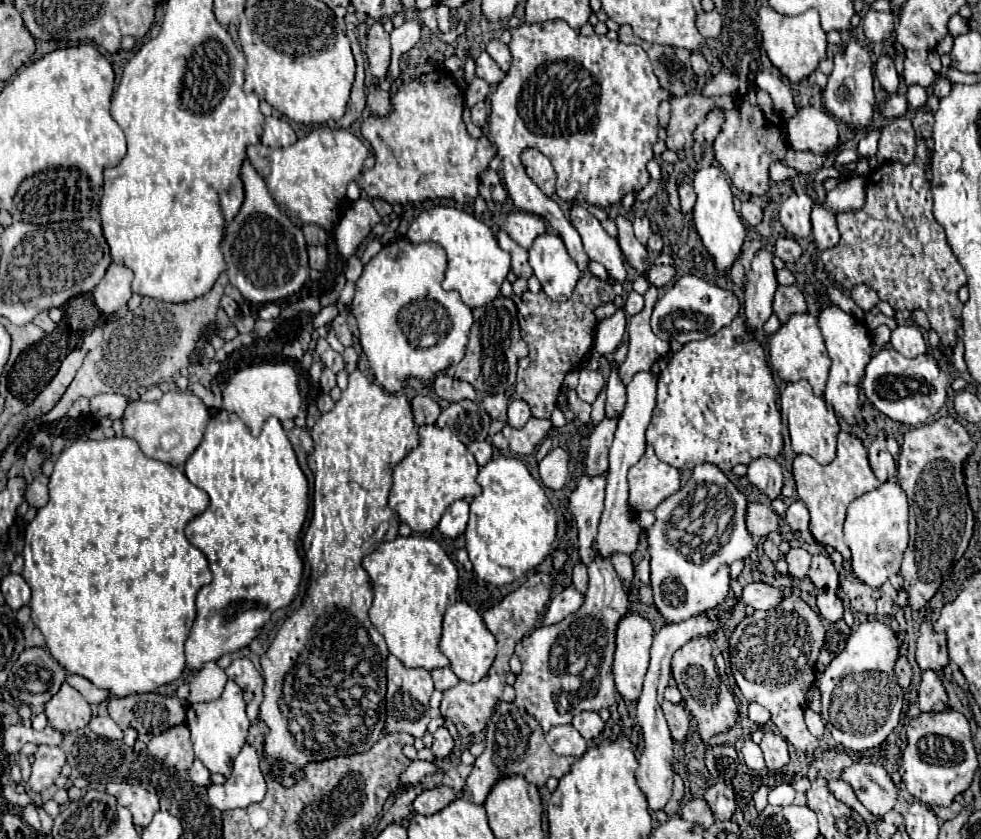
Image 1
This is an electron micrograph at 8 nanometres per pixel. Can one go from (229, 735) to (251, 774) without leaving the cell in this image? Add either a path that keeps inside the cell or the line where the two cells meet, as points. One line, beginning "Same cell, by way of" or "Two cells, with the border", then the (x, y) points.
Two cells, with the border (227, 778), (229, 778), (231, 776), (231, 773), (233, 772), (233, 763), (235, 757), (237, 757), (239, 751), (241, 751), (243, 745), (246, 742)

